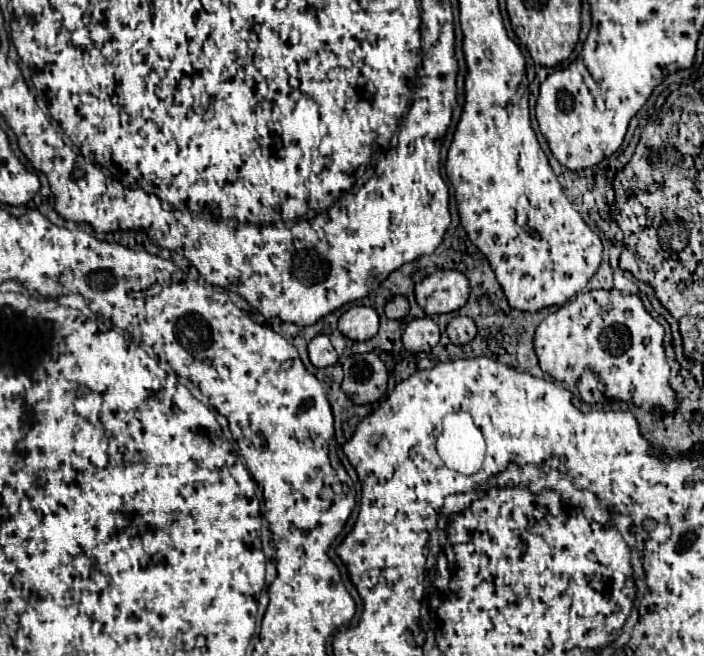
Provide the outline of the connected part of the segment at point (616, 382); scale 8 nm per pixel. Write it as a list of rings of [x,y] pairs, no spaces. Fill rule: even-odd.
[[[587,291],[579,293],[573,301],[559,307],[555,313],[547,315],[535,331],[535,353],[539,357],[539,367],[553,379],[573,385],[581,401],[593,405],[597,397],[619,399],[633,405],[651,405],[657,413],[677,411],[677,393],[669,385],[669,363],[663,349],[665,329],[645,311],[637,295],[621,295],[611,291]]]

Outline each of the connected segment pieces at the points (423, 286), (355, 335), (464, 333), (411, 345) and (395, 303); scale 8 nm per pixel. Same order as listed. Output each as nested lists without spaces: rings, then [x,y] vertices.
[[[435,271],[415,285],[415,299],[427,315],[453,313],[469,299],[469,281],[459,271]]]
[[[349,307],[337,323],[337,329],[353,339],[353,341],[367,341],[377,335],[379,329],[379,315],[373,307]]]
[[[457,315],[449,321],[447,325],[447,335],[451,339],[451,343],[455,345],[465,345],[465,343],[471,343],[473,337],[477,335],[477,327],[473,323],[473,319],[469,317],[463,317],[463,315]]]
[[[431,317],[413,319],[403,331],[403,347],[411,353],[431,351],[439,343],[439,327]]]
[[[393,297],[385,305],[385,315],[387,319],[403,319],[409,313],[409,303],[405,297]]]

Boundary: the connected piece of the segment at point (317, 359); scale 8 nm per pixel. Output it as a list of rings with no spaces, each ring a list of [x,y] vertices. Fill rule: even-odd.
[[[317,335],[309,343],[309,359],[315,367],[329,367],[337,363],[337,351],[333,349],[327,335]]]

